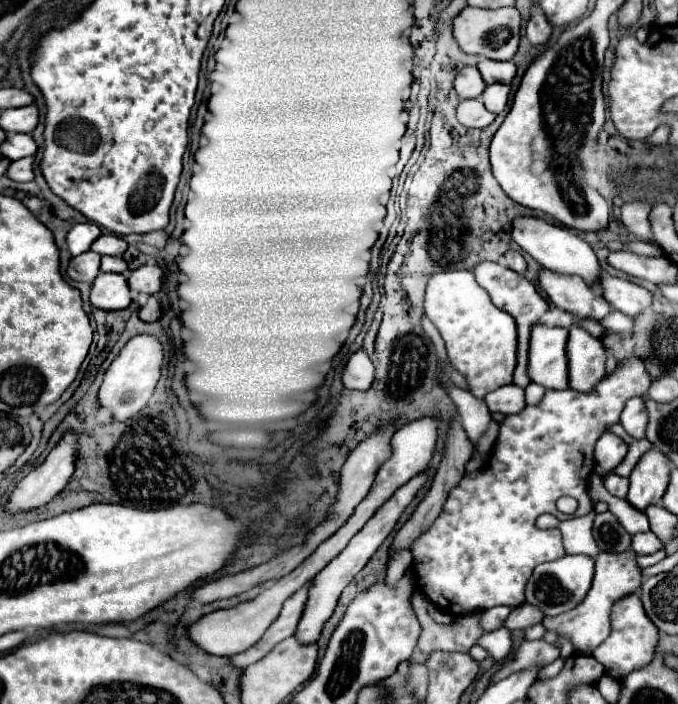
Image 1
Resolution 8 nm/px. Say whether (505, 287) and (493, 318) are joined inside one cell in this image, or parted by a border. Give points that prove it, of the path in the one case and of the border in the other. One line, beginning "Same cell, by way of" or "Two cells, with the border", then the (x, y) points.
Two cells, with the border (472, 271), (477, 284), (486, 289), (492, 303), (515, 319), (518, 332), (518, 346), (517, 365), (513, 374), (513, 382)

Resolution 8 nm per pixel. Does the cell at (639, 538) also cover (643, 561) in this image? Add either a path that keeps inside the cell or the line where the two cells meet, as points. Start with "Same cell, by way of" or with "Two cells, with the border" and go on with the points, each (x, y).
Two cells, with the border (637, 556), (649, 555), (655, 553), (656, 551), (659, 551), (660, 549), (665, 548)

